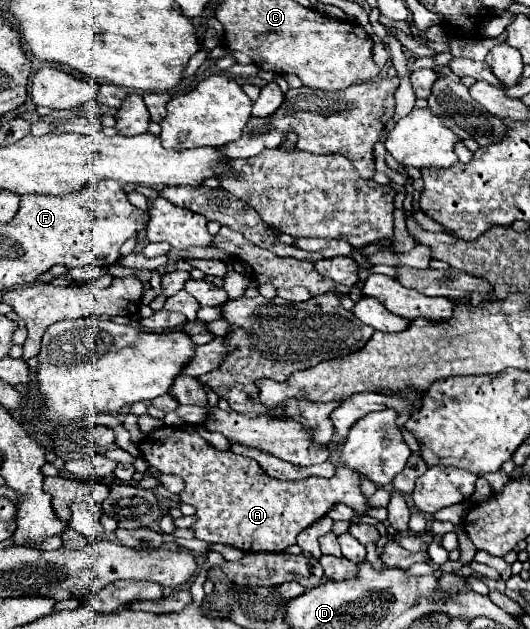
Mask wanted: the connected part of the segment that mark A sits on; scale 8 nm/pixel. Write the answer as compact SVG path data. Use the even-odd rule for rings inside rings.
M161 426L155 432L147 434L145 440L139 444L139 450L145 462L157 468L161 474L175 474L183 478L185 488L179 494L179 500L181 504L191 504L197 508L197 522L193 526L193 532L199 540L221 542L239 548L243 552L283 552L285 548L295 544L297 536L305 528L309 528L315 520L323 518L335 504L345 504L357 512L371 510L367 496L359 488L361 476L357 476L357 472L345 466L337 466L335 476L329 480L319 476L309 476L305 480L291 480L291 482L275 480L269 478L253 458L239 456L231 450L229 452L215 450L199 434L189 434L175 426Z

